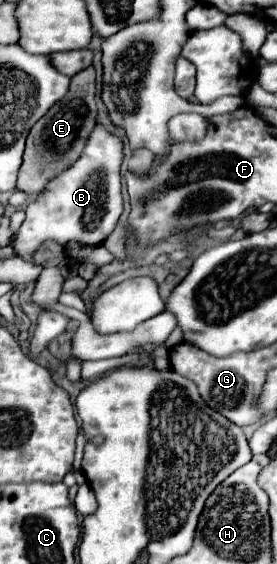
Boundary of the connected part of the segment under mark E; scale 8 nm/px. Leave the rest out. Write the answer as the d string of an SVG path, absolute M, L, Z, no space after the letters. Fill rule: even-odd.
M88 66L80 70L76 76L72 76L68 94L56 102L30 130L26 140L26 152L24 162L18 176L18 190L24 190L26 194L38 194L52 178L54 174L62 172L68 164L72 164L86 144L86 136L94 128L96 122L96 82L94 82L94 68Z

